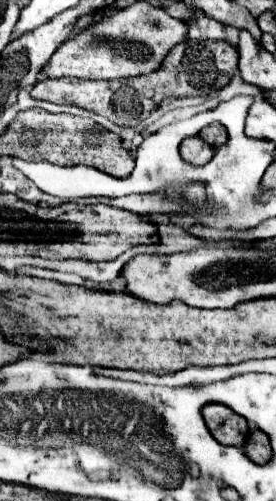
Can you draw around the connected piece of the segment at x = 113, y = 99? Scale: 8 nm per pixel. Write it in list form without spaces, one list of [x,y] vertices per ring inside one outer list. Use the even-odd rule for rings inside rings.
[[[197,41],[197,45],[187,45],[187,43],[179,43],[167,57],[165,63],[161,65],[161,69],[149,73],[149,75],[139,75],[139,77],[129,77],[129,79],[115,79],[115,81],[81,81],[75,77],[63,77],[63,79],[47,79],[41,83],[35,83],[31,89],[31,97],[33,99],[43,99],[43,101],[51,101],[51,103],[67,103],[67,105],[75,105],[81,109],[89,109],[97,115],[107,117],[111,123],[121,125],[121,127],[135,127],[141,121],[145,121],[149,117],[149,113],[167,97],[197,97],[197,95],[211,95],[213,91],[223,89],[235,69],[237,69],[237,61],[239,61],[239,53],[235,47],[231,47],[225,41]]]

